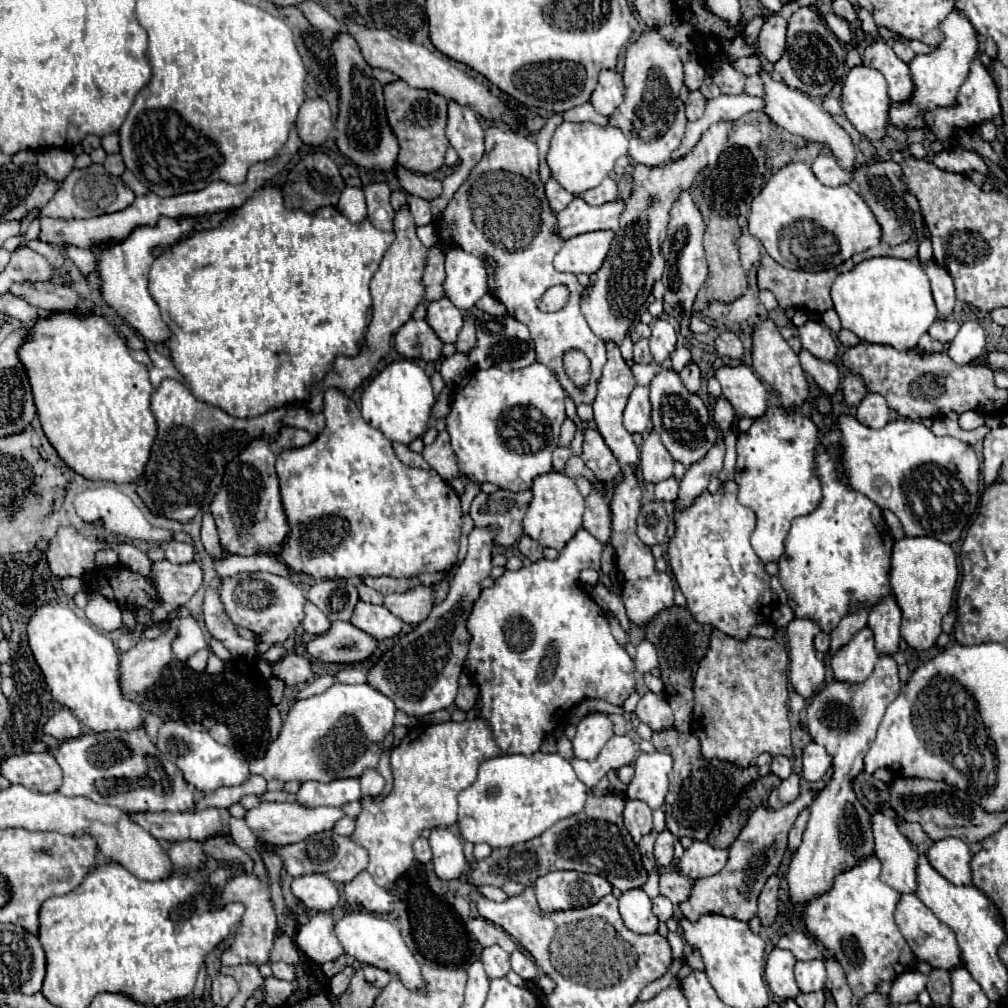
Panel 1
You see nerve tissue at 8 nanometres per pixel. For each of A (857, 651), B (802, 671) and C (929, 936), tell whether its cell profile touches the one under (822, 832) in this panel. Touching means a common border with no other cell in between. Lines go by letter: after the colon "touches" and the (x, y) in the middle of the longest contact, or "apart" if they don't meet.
A: touches (860, 682)
B: touches (816, 693)
C: apart

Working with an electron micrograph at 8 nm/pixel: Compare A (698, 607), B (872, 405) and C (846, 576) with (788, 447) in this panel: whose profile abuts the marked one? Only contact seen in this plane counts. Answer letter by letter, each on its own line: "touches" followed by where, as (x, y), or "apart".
A: touches (755, 525)
B: apart
C: touches (804, 514)

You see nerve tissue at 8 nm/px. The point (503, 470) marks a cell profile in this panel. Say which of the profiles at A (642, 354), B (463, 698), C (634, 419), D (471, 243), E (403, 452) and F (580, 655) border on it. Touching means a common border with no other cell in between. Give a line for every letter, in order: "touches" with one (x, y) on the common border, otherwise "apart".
A: apart
B: apart
C: apart
D: touches (553, 372)
E: apart
F: apart

